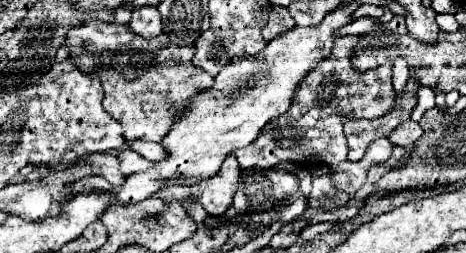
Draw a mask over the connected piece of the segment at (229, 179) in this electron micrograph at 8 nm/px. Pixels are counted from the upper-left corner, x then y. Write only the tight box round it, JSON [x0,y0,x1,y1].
[154,157,240,217]

